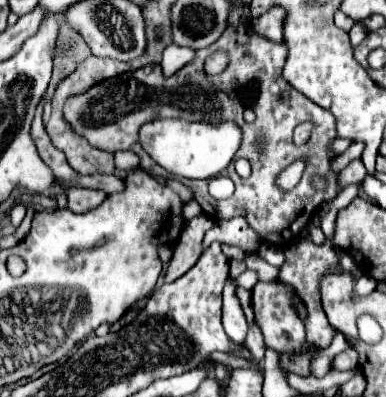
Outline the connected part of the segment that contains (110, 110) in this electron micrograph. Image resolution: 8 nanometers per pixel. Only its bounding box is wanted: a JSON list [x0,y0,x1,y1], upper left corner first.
[64,23,340,241]

